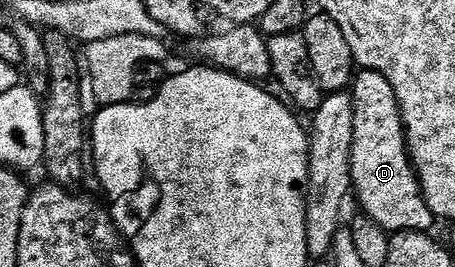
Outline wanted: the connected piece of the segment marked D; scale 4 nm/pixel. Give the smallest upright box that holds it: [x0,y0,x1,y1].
[350,69,434,233]

